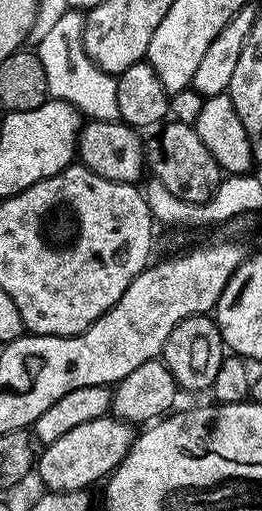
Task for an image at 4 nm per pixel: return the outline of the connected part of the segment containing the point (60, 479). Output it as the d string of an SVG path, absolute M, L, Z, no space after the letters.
M106 417L86 421L84 425L63 433L59 441L51 441L40 448L35 459L35 475L41 478L41 487L46 492L84 491L92 488L92 483L100 484L113 474L131 449L134 438L134 428L119 418Z

